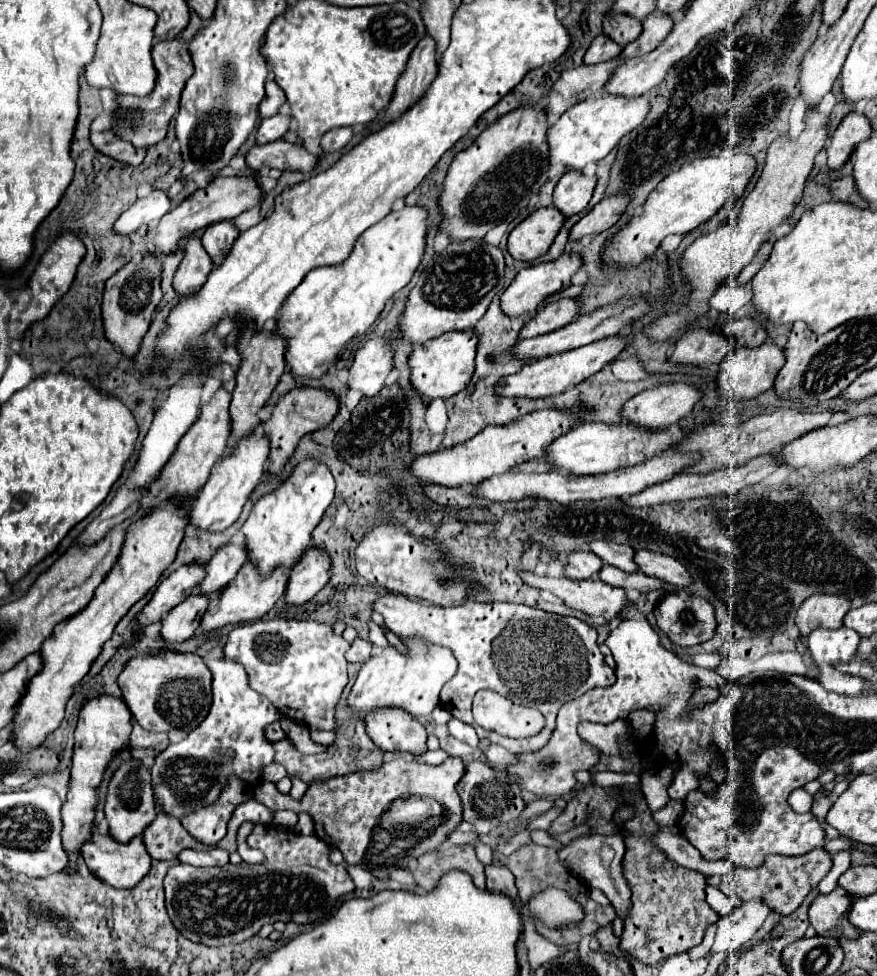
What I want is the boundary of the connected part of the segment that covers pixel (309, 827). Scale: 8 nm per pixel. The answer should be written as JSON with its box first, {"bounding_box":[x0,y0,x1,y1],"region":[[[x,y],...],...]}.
{"bounding_box":[294,813,314,835],"region":[[[306,813],[298,814],[298,823],[294,830],[302,835],[312,835],[314,833],[314,822],[311,816]]]}

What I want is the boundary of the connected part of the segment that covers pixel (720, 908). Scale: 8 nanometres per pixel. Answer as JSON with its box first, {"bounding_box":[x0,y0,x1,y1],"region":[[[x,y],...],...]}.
{"bounding_box":[706,886,732,916],"region":[[[708,886],[706,888],[706,902],[712,906],[712,910],[716,912],[716,914],[720,914],[720,916],[728,916],[730,912],[732,912],[732,900],[724,894],[724,892],[720,892],[718,888],[714,888],[714,886]]]}

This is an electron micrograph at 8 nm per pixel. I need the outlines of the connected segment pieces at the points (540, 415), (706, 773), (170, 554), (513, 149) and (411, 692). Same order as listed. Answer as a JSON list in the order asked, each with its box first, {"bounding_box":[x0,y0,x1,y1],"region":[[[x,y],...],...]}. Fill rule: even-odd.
[{"bounding_box":[410,410,574,488],"region":[[[558,410],[530,412],[528,416],[522,416],[520,420],[512,422],[510,426],[486,426],[480,434],[476,434],[476,438],[470,438],[468,442],[462,442],[456,448],[414,456],[414,460],[410,464],[410,472],[422,484],[468,488],[494,474],[504,474],[526,460],[544,456],[546,446],[560,434],[568,432],[568,428],[572,424],[574,422],[572,422],[570,414],[562,412],[562,410],[560,412]]]},{"bounding_box":[506,620,724,800],"region":[[[622,620],[616,630],[610,632],[606,646],[612,650],[616,660],[616,682],[608,688],[594,688],[584,696],[566,702],[558,712],[558,722],[552,732],[552,738],[546,746],[536,752],[518,754],[518,762],[508,766],[506,772],[524,792],[534,794],[536,798],[548,796],[564,796],[570,794],[576,786],[576,772],[590,770],[600,760],[600,752],[596,746],[584,742],[576,728],[580,722],[600,722],[610,724],[616,720],[628,720],[628,714],[634,710],[646,710],[650,706],[658,706],[656,722],[652,736],[648,738],[648,746],[658,750],[662,764],[672,764],[676,768],[674,778],[670,782],[668,794],[676,800],[684,800],[692,790],[700,786],[700,778],[710,778],[714,762],[720,758],[718,750],[712,742],[712,718],[714,718],[714,704],[702,704],[698,708],[688,708],[690,698],[698,688],[724,688],[724,678],[710,670],[688,664],[680,660],[676,654],[660,646],[658,634],[654,628],[642,620]],[[546,762],[552,762],[550,766]],[[674,792],[674,794],[672,794]]]},{"bounding_box":[10,502,186,752],"region":[[[166,502],[164,506],[158,506],[144,518],[138,520],[128,528],[126,542],[122,548],[122,554],[110,574],[104,578],[104,582],[96,588],[96,594],[92,602],[74,614],[72,618],[60,622],[52,636],[42,644],[40,656],[42,656],[42,670],[28,682],[26,694],[20,700],[14,716],[14,730],[10,736],[10,742],[20,752],[32,752],[36,750],[48,734],[52,734],[62,718],[64,718],[64,706],[68,698],[74,694],[74,686],[88,674],[90,664],[100,654],[102,644],[112,636],[116,624],[120,618],[140,600],[144,598],[150,588],[156,586],[162,572],[174,562],[176,550],[182,542],[186,520],[182,518],[184,510],[176,502]]]},{"bounding_box":[438,106,548,242],"region":[[[522,106],[514,112],[504,114],[494,124],[490,124],[470,148],[456,154],[444,178],[444,188],[438,198],[442,210],[440,232],[448,234],[450,242],[464,242],[482,238],[494,224],[512,222],[516,216],[512,210],[522,212],[528,206],[532,194],[538,194],[540,186],[546,182],[548,172],[548,144],[546,144],[546,114],[532,106]]]},{"bounding_box":[346,638,456,716],"region":[[[418,638],[404,644],[408,648],[408,656],[402,656],[394,646],[388,646],[380,656],[370,658],[362,666],[346,700],[352,714],[370,714],[372,710],[380,710],[384,706],[398,706],[408,710],[412,716],[428,716],[436,708],[442,686],[456,672],[456,658],[448,648],[430,644],[424,646]]]}]

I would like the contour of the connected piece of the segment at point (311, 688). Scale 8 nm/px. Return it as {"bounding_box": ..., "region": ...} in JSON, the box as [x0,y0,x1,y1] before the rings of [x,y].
{"bounding_box":[224,620,350,730],"region":[[[258,620],[234,628],[224,658],[244,666],[250,686],[266,696],[282,716],[320,730],[334,730],[334,708],[348,682],[346,650],[350,644],[332,634],[332,626],[300,620]]]}

